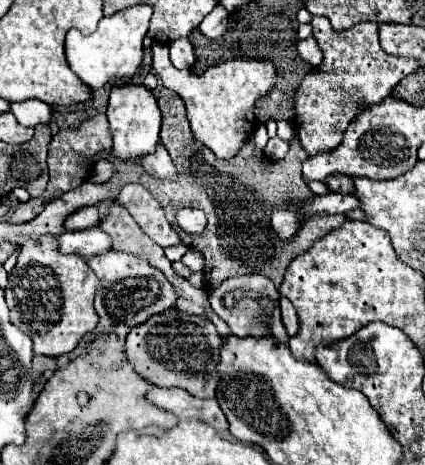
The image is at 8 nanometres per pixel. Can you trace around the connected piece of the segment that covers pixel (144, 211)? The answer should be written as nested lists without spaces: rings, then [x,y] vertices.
[[[128,183],[116,197],[118,205],[128,209],[140,229],[160,247],[172,247],[180,243],[180,235],[172,223],[168,223],[160,203],[138,183]]]

